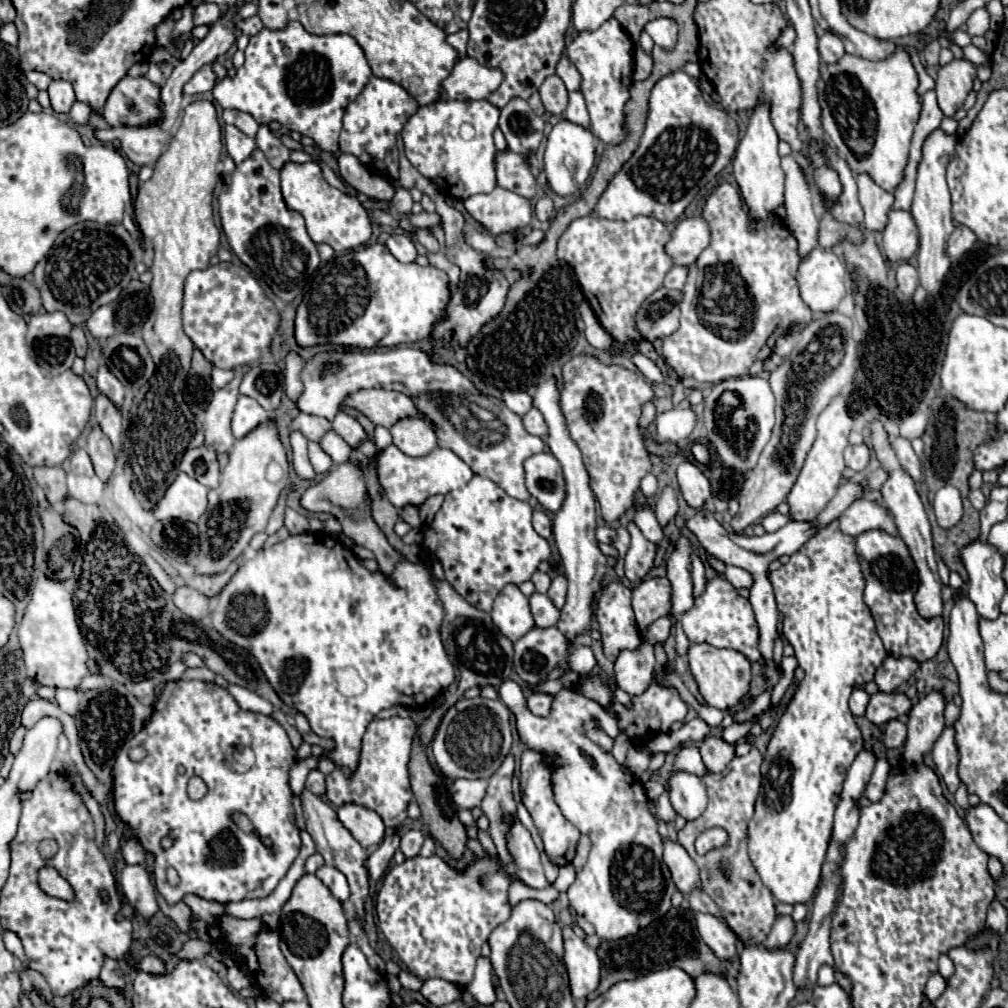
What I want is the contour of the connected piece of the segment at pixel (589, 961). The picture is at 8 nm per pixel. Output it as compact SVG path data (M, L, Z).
M562 925L564 935L564 965L570 977L570 989L574 999L582 999L598 987L600 961L596 951L592 951L570 925Z

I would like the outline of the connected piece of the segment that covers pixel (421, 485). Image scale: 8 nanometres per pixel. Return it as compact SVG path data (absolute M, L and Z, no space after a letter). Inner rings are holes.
M394 445L386 447L384 451L378 451L376 473L378 473L378 481L380 481L386 497L398 509L406 507L406 505L420 507L428 497L438 495L438 493L446 495L452 489L458 489L458 487L466 485L466 481L470 481L472 475L474 475L472 469L450 449L436 447L424 457L408 457Z

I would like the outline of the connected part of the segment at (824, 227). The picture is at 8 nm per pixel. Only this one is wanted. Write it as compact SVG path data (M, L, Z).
M824 213L820 217L820 231L818 231L818 243L826 249L836 245L842 239L852 239L854 243L862 241L862 233L856 227L848 227L844 223L838 223L830 213Z

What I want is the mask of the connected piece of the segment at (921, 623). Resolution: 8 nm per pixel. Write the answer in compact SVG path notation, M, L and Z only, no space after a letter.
M882 529L866 531L856 537L856 553L862 567L862 575L866 579L864 603L868 605L876 631L892 657L912 657L922 663L934 659L944 643L944 619L938 617L920 617L914 595L920 585L920 577L916 573L916 565L902 537L888 535Z

